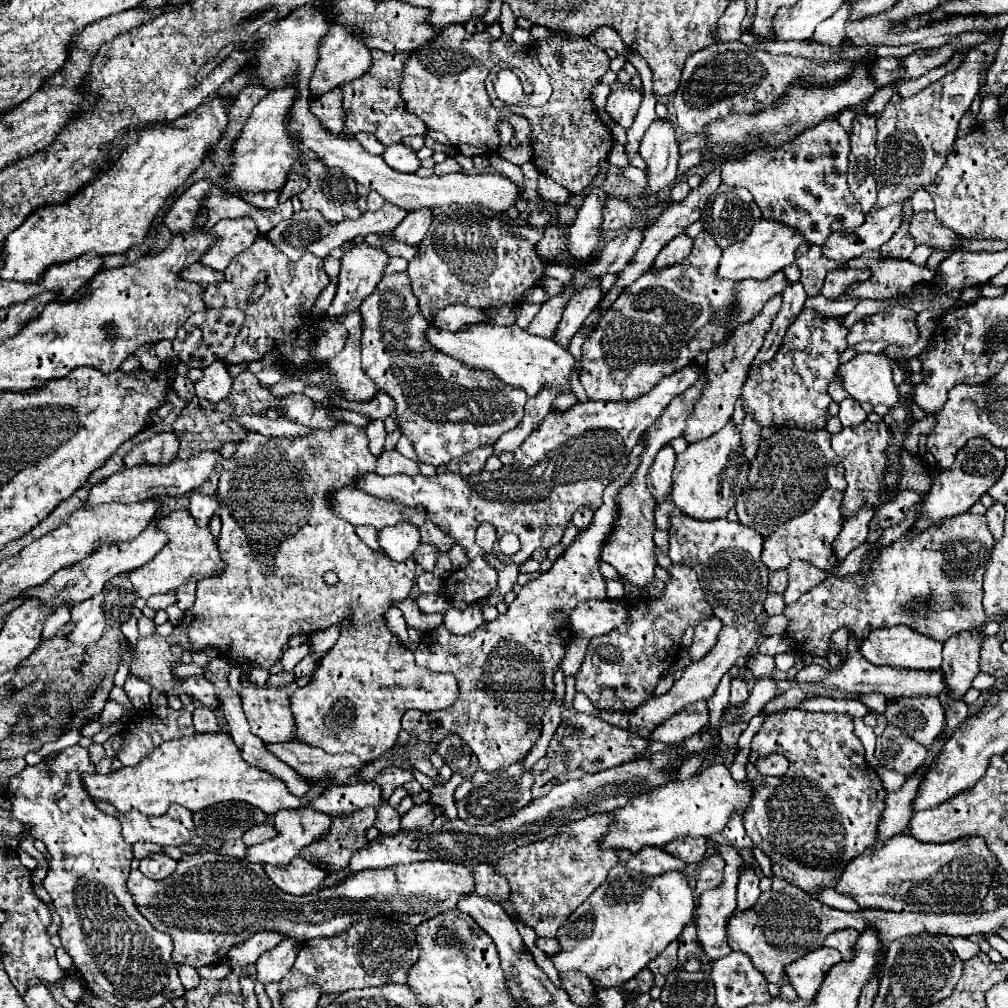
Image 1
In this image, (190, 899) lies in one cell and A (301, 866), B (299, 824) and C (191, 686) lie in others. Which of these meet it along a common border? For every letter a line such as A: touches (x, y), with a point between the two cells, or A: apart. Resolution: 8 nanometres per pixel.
A: touches (283, 890)
B: touches (253, 862)
C: apart

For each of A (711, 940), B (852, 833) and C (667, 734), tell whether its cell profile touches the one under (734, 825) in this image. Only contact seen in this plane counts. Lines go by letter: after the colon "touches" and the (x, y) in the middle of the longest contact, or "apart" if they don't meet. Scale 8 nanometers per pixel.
A: touches (732, 846)
B: touches (745, 830)
C: apart

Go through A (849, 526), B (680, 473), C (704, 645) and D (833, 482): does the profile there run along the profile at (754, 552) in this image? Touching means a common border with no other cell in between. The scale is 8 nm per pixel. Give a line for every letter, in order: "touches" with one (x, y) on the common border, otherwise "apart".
A: apart
B: touches (698, 519)
C: touches (719, 620)
D: touches (762, 543)

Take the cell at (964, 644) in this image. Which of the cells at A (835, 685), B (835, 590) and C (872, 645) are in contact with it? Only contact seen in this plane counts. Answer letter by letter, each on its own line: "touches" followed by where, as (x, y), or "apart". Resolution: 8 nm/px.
A: touches (942, 680)
B: touches (961, 633)
C: touches (941, 657)

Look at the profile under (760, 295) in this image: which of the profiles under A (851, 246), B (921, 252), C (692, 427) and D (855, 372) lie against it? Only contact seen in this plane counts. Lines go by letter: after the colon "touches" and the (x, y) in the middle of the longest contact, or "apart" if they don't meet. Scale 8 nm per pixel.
A: apart
B: apart
C: touches (758, 313)
D: apart

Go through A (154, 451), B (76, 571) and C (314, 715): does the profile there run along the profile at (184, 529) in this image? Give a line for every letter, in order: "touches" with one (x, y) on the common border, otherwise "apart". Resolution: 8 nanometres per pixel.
A: apart
B: touches (159, 550)
C: touches (222, 560)

